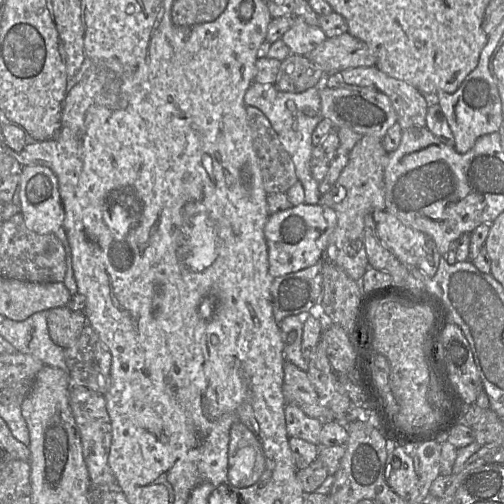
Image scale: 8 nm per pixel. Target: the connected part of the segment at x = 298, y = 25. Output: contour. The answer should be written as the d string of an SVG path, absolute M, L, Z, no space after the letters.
M294 18L290 29L281 37L290 52L298 55L308 55L326 38L327 36L320 26L308 25L300 18Z

